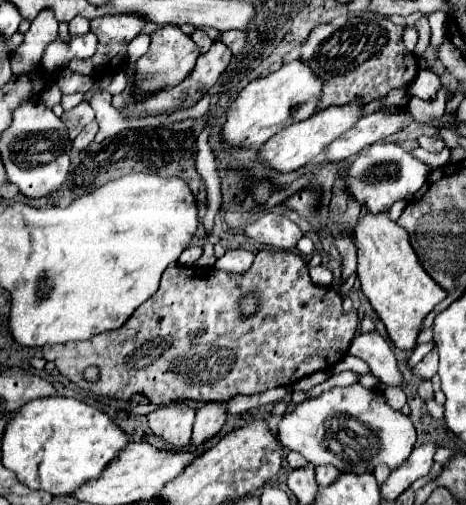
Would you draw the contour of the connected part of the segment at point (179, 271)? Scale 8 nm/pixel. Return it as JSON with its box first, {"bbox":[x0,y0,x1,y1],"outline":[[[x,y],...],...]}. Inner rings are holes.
{"bbox":[44,251,358,403],"outline":[[[260,251],[252,267],[242,273],[228,273],[216,267],[186,267],[172,263],[166,267],[158,291],[132,313],[132,317],[120,329],[100,333],[88,341],[72,341],[64,345],[44,345],[44,359],[54,361],[58,371],[96,395],[124,399],[140,393],[150,403],[172,401],[228,401],[236,395],[264,393],[274,387],[284,387],[300,381],[316,371],[334,367],[350,349],[350,343],[358,329],[358,311],[344,313],[342,295],[334,287],[314,285],[308,275],[308,267],[300,255],[292,251]],[[256,291],[260,297],[260,309],[252,317],[240,317],[238,299]],[[96,365],[100,369],[100,381],[88,383],[82,373],[86,367]]]}

